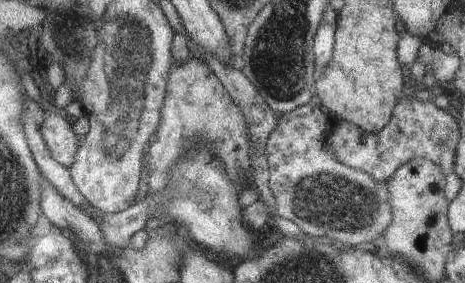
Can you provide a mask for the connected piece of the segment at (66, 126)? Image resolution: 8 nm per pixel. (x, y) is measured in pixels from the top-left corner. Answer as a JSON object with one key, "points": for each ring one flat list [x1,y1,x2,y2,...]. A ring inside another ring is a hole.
{"points":[[50,109,45,115,41,132,51,156,70,169,81,143,81,138,73,130,71,119,62,112]]}

